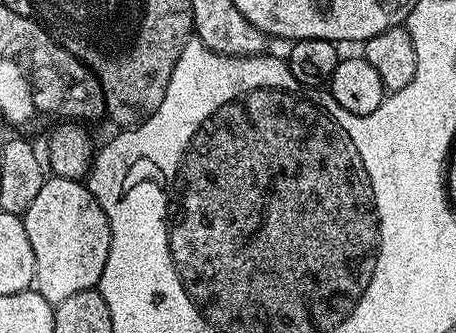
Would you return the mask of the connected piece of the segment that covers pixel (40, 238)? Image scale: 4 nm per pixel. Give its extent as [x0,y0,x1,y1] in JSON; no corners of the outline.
[24,177,109,304]

